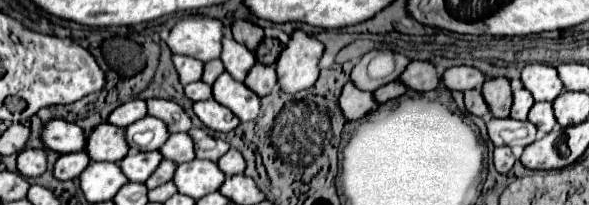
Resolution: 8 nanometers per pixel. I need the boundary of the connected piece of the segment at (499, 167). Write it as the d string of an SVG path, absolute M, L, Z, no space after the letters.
M496 147L492 153L492 163L498 173L508 173L512 169L512 165L516 163L516 159L514 159L510 147Z

